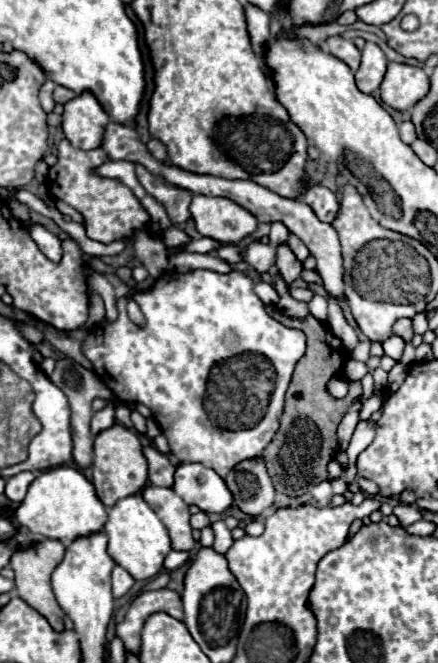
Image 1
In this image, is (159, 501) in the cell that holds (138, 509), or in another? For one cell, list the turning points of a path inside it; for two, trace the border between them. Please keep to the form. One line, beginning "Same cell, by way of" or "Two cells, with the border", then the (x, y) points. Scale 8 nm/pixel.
Two cells, with the border (139, 492), (143, 500), (151, 506), (157, 513), (157, 516), (165, 523), (171, 539), (172, 549)

